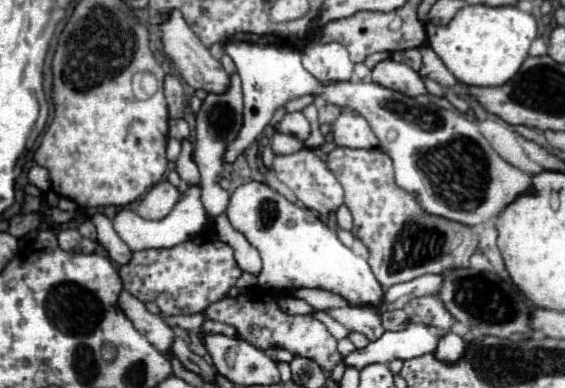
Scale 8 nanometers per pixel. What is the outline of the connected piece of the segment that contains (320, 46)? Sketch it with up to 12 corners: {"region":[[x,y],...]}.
{"region":[[309,43],[303,67],[319,81],[349,81],[353,61],[341,43]]}

